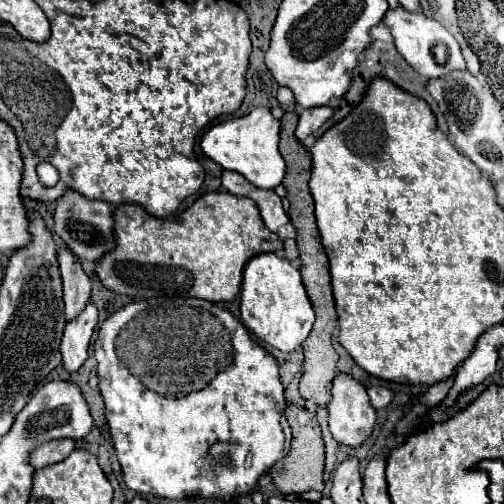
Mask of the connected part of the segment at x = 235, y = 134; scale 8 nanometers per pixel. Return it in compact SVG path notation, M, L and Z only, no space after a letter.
M262 105L252 109L244 117L234 117L214 125L202 137L202 149L218 165L242 173L256 187L274 189L276 185L282 183L282 177L286 173L286 163L278 151L278 141L280 141L280 121L274 119L270 109Z

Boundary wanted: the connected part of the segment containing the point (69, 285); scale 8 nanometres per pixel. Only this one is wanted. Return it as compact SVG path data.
M70 249L58 251L58 263L60 263L60 273L62 273L62 283L64 283L66 319L74 319L90 299L92 281L84 273L76 255L70 253Z

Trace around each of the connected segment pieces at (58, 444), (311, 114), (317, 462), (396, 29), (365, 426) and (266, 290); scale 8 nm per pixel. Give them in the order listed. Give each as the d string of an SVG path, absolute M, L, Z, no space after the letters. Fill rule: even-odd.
M56 439L50 443L42 443L36 447L30 455L30 465L34 469L42 469L46 465L54 465L58 461L64 461L70 453L74 451L74 441L72 439Z
M310 107L300 113L300 121L296 127L296 137L304 143L310 135L320 129L334 115L334 107Z
M286 405L286 417L292 427L292 449L290 453L280 459L272 469L270 475L274 479L274 485L284 493L304 493L304 491L322 491L324 489L324 441L322 441L322 429L316 419L316 413L308 411L302 405Z
M396 7L396 9L388 9L382 23L390 29L392 37L394 37L394 43L396 43L396 49L398 53L424 77L424 79L434 79L434 77L442 77L442 75L448 75L452 69L466 69L466 63L464 63L464 57L460 53L460 45L458 41L448 33L448 29L426 17L424 13L412 13L412 11L406 11L404 7ZM442 45L444 53L442 57L436 57L434 55L434 49Z
M338 373L332 381L332 403L328 403L328 427L332 437L344 445L362 445L372 433L376 411L360 381L348 373Z
M262 253L248 261L240 291L240 311L246 329L256 333L264 343L286 353L296 351L304 343L314 323L314 309L306 295L300 271L276 253Z

